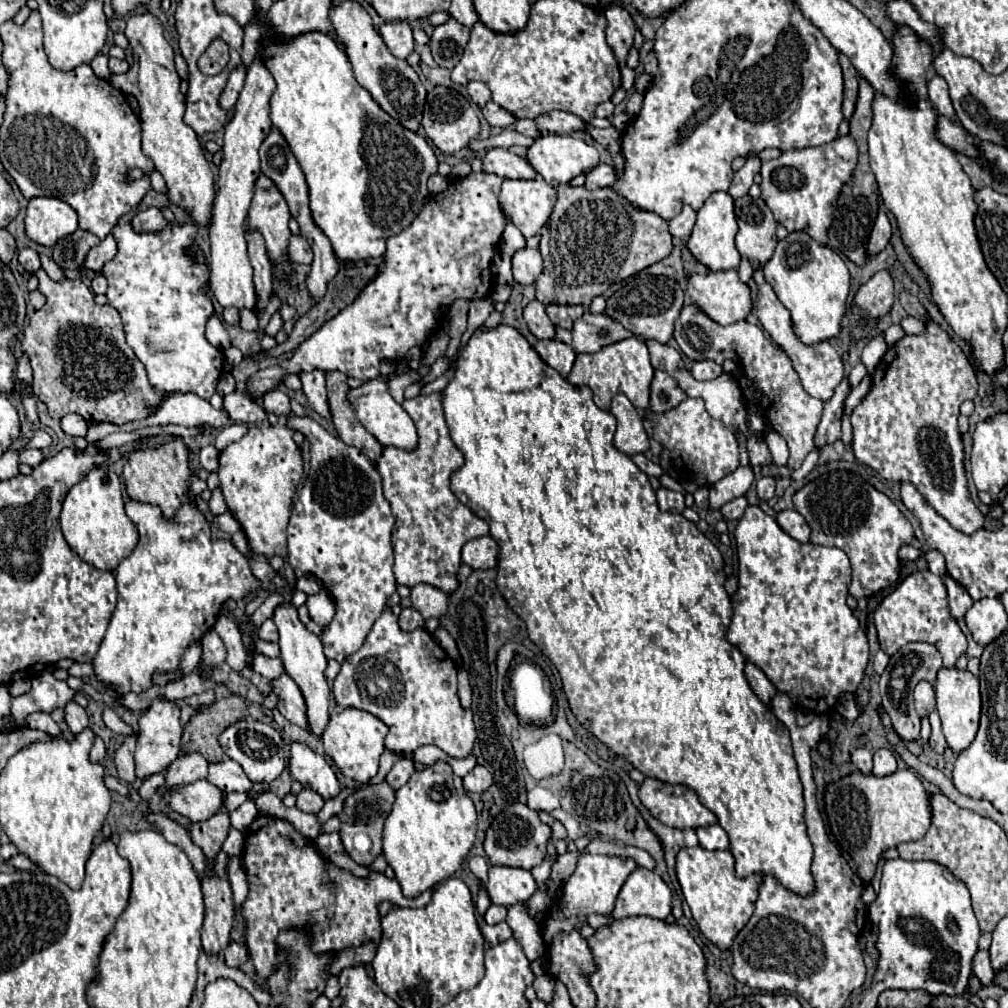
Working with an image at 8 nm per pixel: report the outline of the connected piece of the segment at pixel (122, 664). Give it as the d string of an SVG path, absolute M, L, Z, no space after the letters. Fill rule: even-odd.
M193 473L191 479L189 479L189 487L187 487L187 495L191 497L191 501L185 503L185 505L181 505L181 507L177 509L175 517L165 517L157 505L149 505L149 503L141 503L141 501L133 501L133 499L125 503L125 511L127 511L129 519L135 523L135 527L137 527L137 531L139 531L139 543L137 543L135 551L133 551L127 559L123 559L123 561L119 563L119 567L117 567L117 593L119 593L119 603L117 603L117 607L115 607L115 611L113 611L113 617L111 617L109 629L107 629L107 633L105 633L105 639L103 639L99 651L97 651L95 659L93 659L95 673L97 673L99 681L117 685L119 691L135 691L135 693L141 693L141 691L145 691L147 687L151 687L151 675L153 675L155 671L175 671L175 669L179 667L179 661L181 661L183 653L187 651L187 647L189 647L191 643L197 643L209 629L213 629L213 625L215 625L215 621L217 621L217 615L221 613L221 605L223 605L227 599L235 599L235 601L243 599L249 591L255 591L257 585L259 585L259 581L253 577L253 573L251 573L251 569L249 569L245 557L235 549L233 543L229 543L229 541L211 541L211 525L209 525L209 521L205 519L205 515L201 513L201 509L195 505L195 497L201 495L201 491L205 491L205 489L207 489L205 481L199 479L199 477Z

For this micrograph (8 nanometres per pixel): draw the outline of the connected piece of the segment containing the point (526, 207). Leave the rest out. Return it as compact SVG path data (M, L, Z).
M541 177L505 179L499 193L501 207L527 239L541 233L541 227L549 221L555 201L557 189Z

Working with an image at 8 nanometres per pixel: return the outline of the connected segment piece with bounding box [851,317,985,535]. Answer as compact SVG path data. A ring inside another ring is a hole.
M923 317L921 323L925 325L925 331L921 335L905 335L883 355L881 363L871 375L869 393L853 409L853 453L859 463L871 467L883 479L915 485L927 505L931 505L941 517L945 517L957 531L971 535L983 527L985 515L979 511L967 489L967 475L963 465L965 451L957 427L957 417L959 405L967 399L975 399L977 377L963 349L939 323L935 323L931 317Z

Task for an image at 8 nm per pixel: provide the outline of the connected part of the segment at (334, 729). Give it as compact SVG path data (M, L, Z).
M347 707L341 709L337 713L331 715L327 729L323 731L321 739L325 743L325 753L333 759L333 763L341 769L341 773L357 783L367 783L369 779L373 779L377 775L379 769L379 757L385 751L385 735L389 733L387 725L377 719L375 715L355 709L355 707Z

